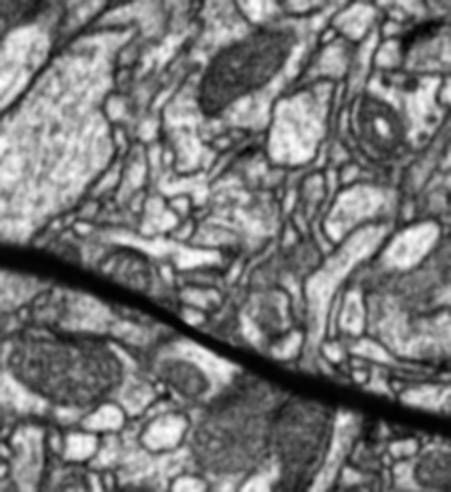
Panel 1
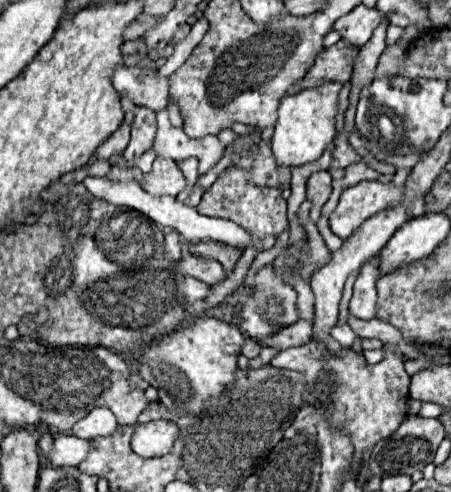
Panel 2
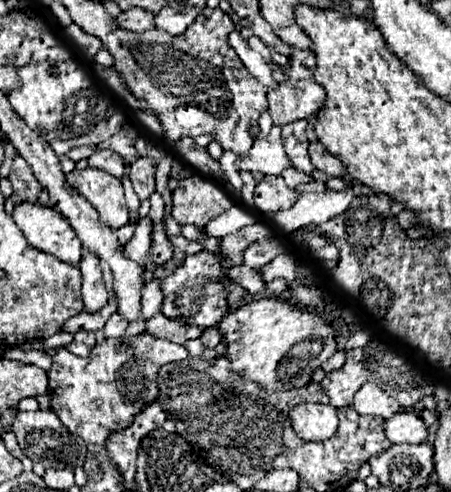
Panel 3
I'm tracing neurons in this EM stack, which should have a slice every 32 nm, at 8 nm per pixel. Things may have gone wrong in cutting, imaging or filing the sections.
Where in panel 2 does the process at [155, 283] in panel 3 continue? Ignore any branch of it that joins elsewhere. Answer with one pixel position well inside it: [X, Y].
[305, 302]

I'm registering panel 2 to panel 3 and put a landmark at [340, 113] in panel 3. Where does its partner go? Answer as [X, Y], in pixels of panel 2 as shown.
[98, 100]

